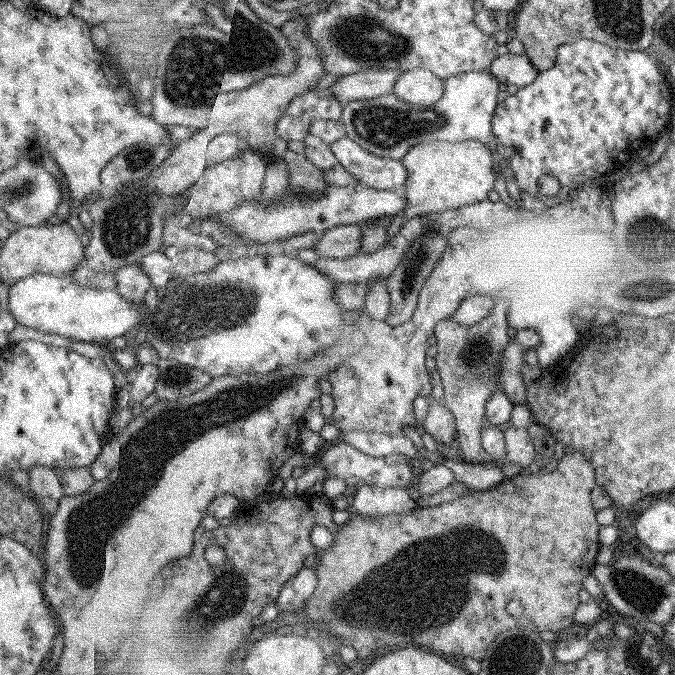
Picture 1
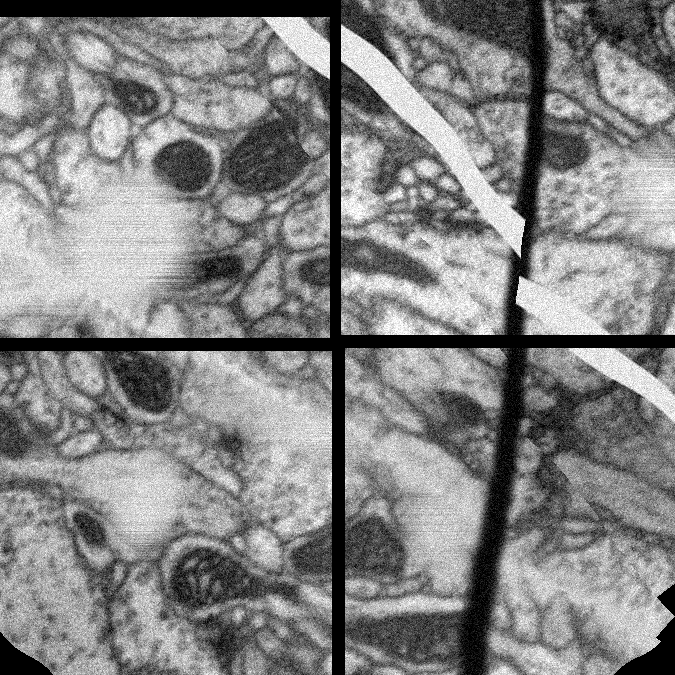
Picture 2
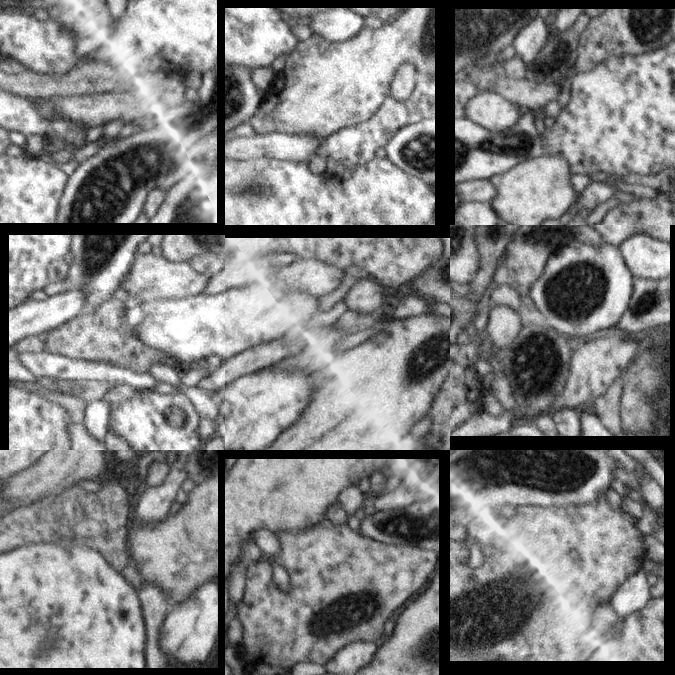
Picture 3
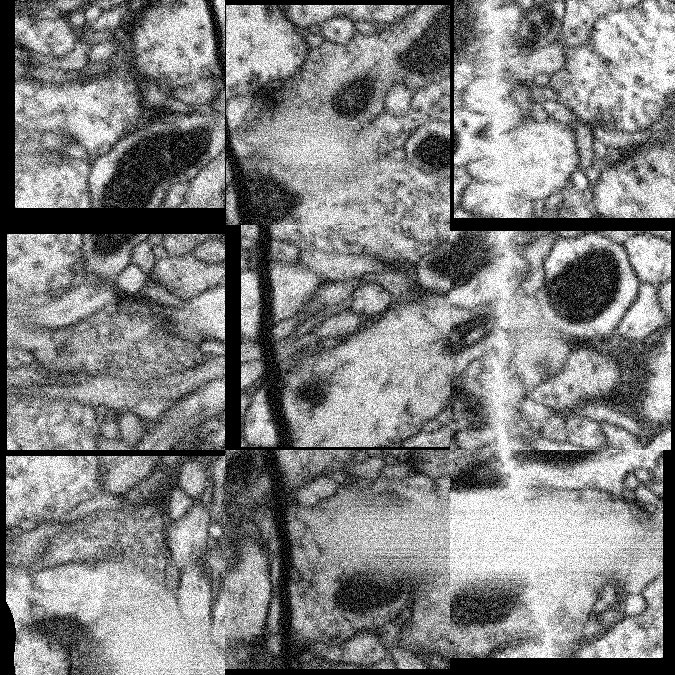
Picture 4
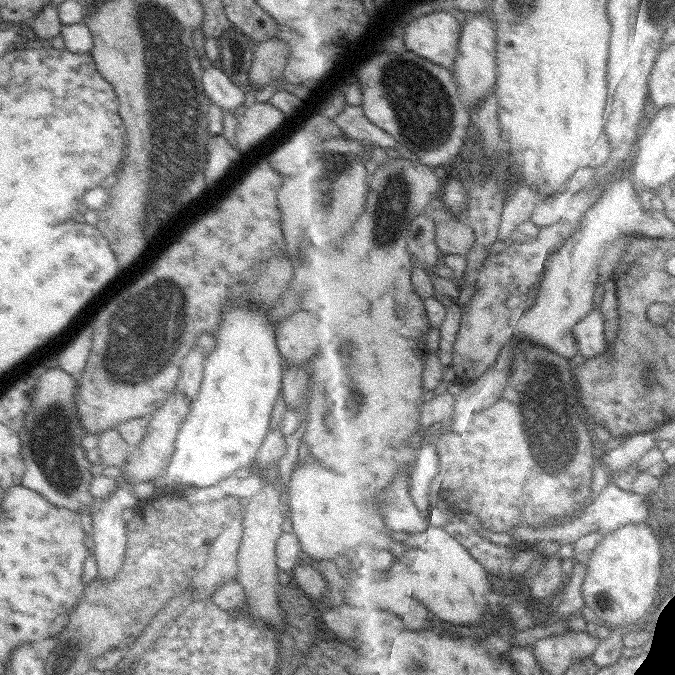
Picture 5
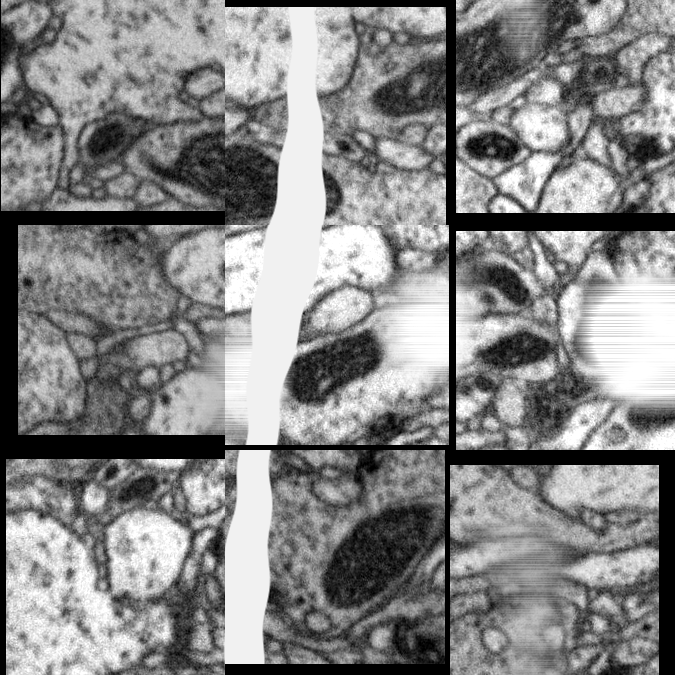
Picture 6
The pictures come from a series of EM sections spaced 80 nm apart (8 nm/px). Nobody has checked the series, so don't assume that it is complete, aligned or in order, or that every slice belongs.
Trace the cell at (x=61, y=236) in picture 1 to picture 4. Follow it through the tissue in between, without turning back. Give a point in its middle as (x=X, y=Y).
(x=187, y=277)

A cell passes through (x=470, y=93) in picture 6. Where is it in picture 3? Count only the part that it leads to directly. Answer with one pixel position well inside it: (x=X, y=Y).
(x=324, y=87)

